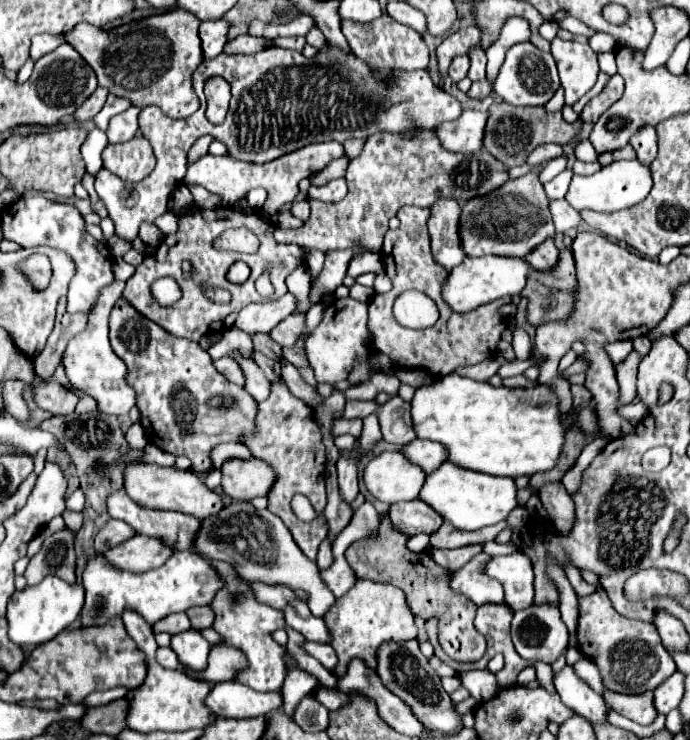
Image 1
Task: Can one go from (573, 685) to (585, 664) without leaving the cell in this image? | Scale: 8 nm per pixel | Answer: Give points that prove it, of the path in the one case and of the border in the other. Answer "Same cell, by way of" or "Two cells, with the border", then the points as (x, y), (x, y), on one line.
Two cells, with the border (573, 664), (576, 673), (590, 687), (593, 687), (595, 692), (604, 696)

